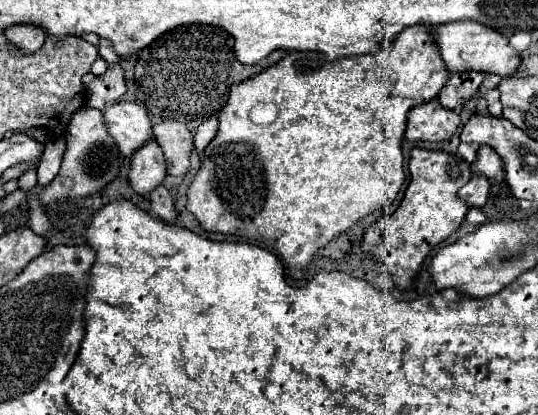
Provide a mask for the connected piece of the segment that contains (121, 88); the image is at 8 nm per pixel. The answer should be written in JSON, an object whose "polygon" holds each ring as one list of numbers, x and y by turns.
{"polygon":[[111,64,105,74,95,76,93,82,87,84,87,104,91,108,103,110,107,102,117,102,125,94,125,70,119,64]]}

